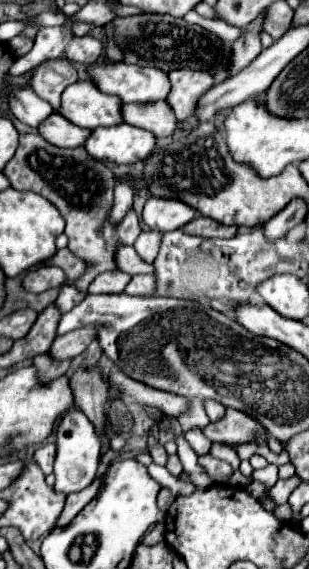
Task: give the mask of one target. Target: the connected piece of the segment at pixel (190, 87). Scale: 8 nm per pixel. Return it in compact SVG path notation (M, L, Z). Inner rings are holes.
M174 70L168 74L172 90L168 94L168 104L174 110L178 120L186 120L196 104L198 98L214 84L214 78L208 72L194 72L194 70Z

